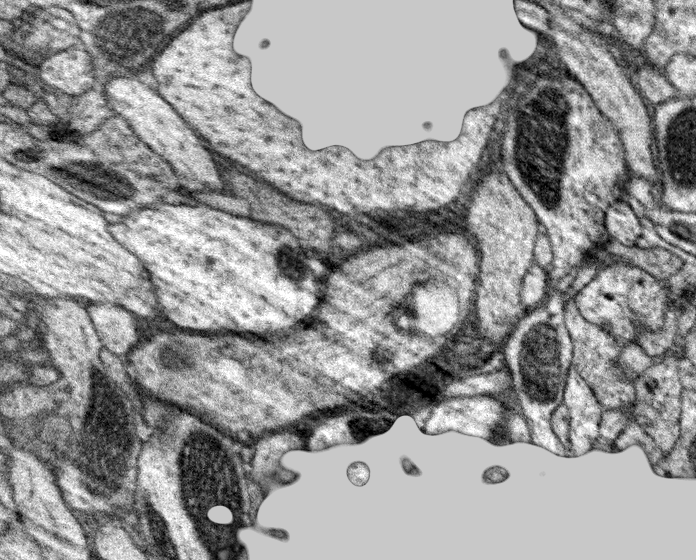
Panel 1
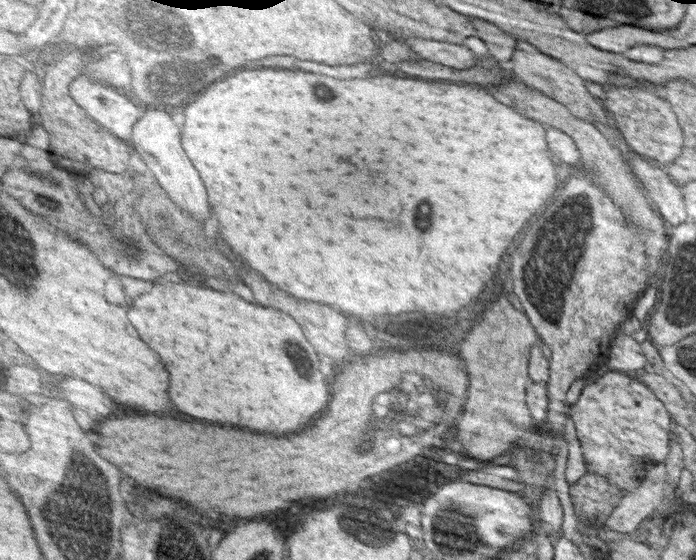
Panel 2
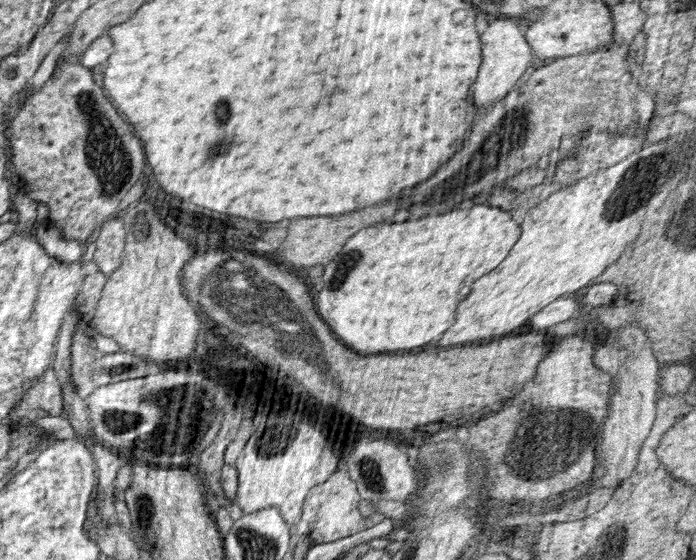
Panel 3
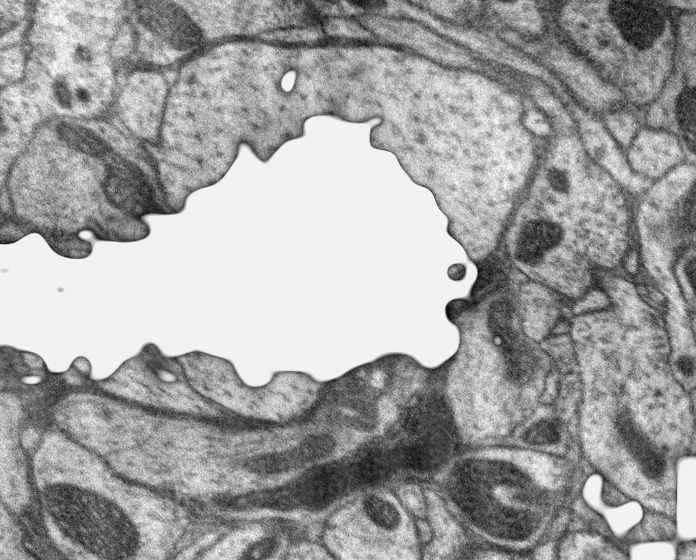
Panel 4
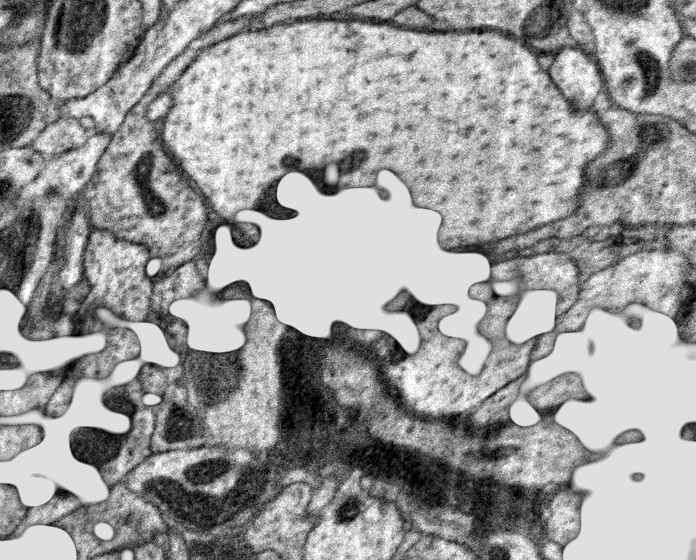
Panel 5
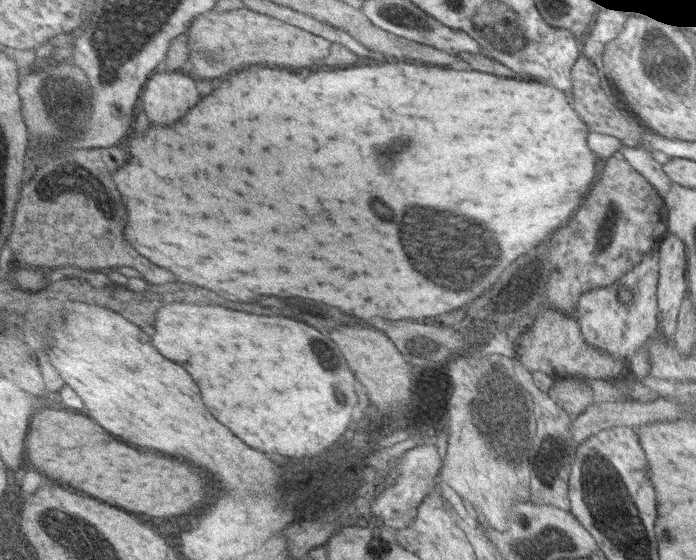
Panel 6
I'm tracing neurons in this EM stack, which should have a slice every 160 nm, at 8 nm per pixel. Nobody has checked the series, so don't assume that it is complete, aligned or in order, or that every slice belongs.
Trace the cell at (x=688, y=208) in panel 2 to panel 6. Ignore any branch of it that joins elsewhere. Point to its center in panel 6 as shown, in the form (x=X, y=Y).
(x=686, y=173)

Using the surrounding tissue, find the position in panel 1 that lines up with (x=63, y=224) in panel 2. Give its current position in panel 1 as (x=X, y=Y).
(x=38, y=173)

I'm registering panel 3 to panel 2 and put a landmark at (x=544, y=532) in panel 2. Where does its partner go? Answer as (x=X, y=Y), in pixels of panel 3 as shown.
(x=97, y=416)

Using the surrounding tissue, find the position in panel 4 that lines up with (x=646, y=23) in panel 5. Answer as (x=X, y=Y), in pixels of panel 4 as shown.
(x=75, y=34)

